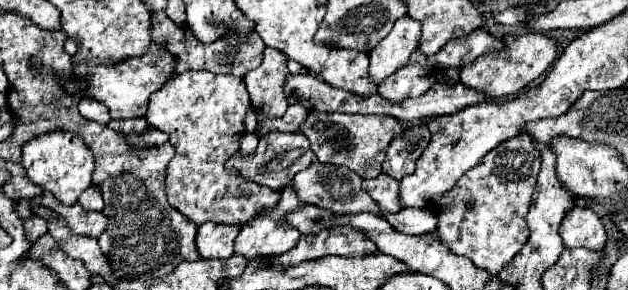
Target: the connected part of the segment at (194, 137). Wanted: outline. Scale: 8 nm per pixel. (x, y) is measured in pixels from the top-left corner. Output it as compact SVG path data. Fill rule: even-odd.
M186 71L174 75L150 97L146 121L168 133L170 143L176 149L176 155L166 169L168 201L196 225L214 221L242 227L250 223L254 215L274 209L282 197L280 191L248 181L226 167L226 161L240 151L248 109L250 99L242 79L208 71Z

